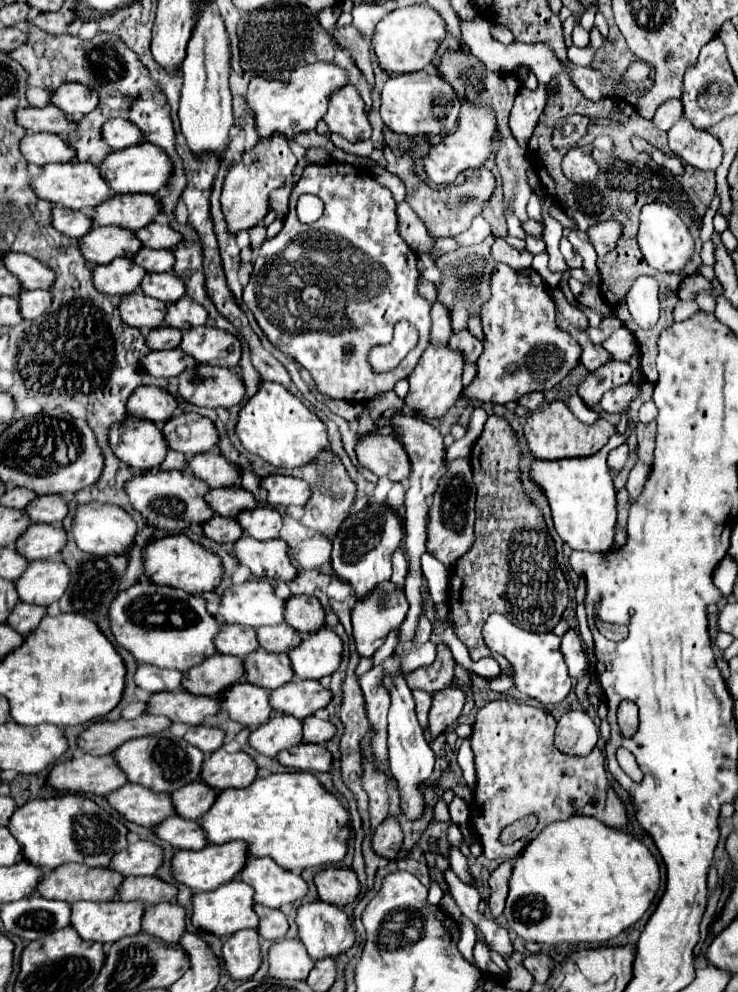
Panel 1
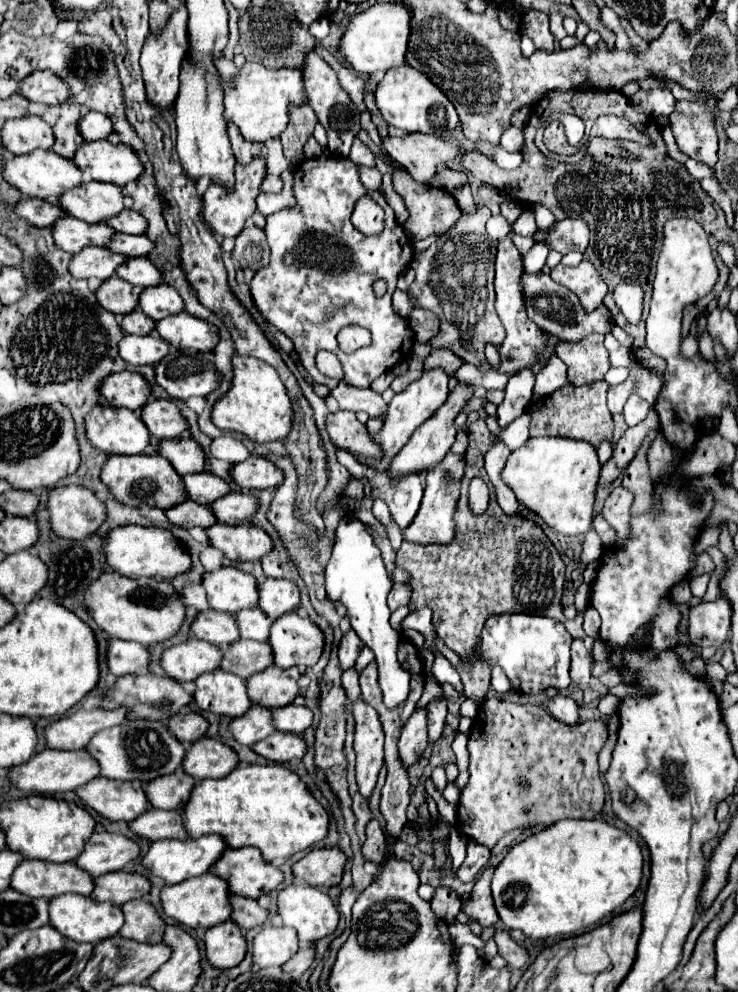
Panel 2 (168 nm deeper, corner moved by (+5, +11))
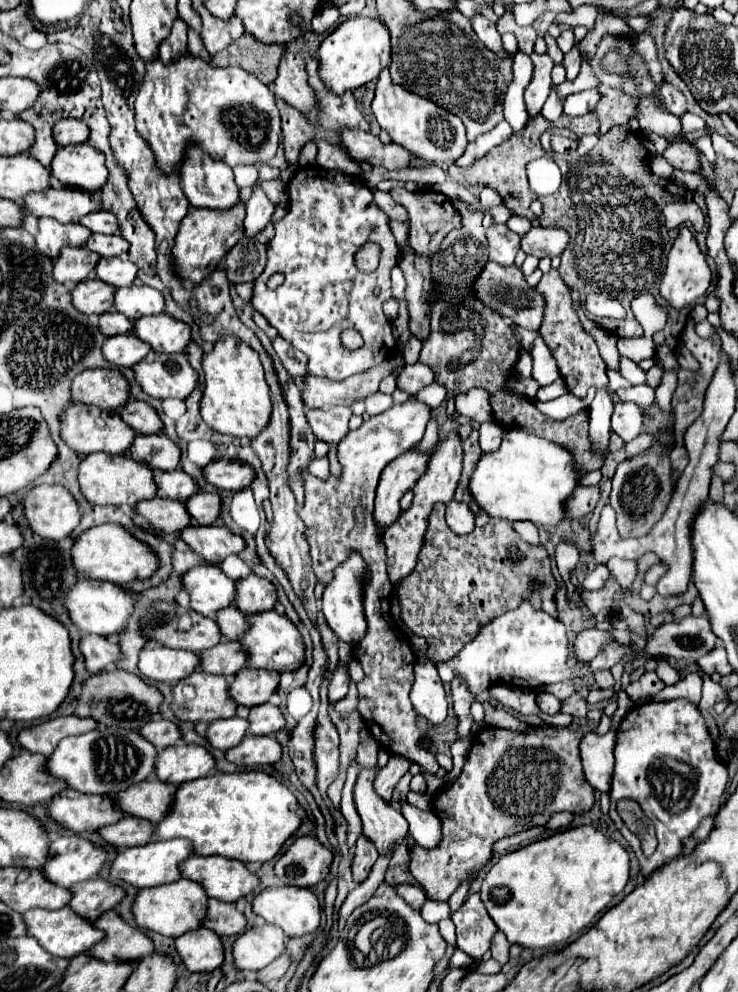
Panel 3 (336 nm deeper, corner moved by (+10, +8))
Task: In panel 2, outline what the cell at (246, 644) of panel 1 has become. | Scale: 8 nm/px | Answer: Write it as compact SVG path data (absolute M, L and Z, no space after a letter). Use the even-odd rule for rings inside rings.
M216 610L198 612L190 630L198 640L218 644L218 646L228 646L240 638L236 620L226 612L216 612Z

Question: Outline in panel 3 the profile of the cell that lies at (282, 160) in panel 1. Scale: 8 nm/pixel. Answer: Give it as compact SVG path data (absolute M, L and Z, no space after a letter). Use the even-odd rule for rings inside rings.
M239 201L237 205L229 207L229 211L211 211L211 209L189 209L185 219L181 221L175 247L173 247L173 271L195 285L199 285L227 255L227 251L245 235L243 231L245 219L245 205Z

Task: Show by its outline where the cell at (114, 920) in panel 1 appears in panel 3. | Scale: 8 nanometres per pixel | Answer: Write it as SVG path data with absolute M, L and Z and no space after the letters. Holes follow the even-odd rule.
M63 907L57 911L31 909L25 915L27 915L27 925L31 927L31 937L35 937L51 955L57 955L57 957L71 959L79 953L85 953L93 945L103 941L103 935L105 935L105 931L99 931L97 927L93 927L93 923L89 919L71 911L71 907Z

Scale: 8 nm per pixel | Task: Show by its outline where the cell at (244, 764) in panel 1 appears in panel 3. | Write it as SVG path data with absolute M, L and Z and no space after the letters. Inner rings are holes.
M179 743L175 747L167 747L159 753L157 777L181 785L185 781L193 781L199 777L207 777L215 771L213 755L201 745L187 745Z

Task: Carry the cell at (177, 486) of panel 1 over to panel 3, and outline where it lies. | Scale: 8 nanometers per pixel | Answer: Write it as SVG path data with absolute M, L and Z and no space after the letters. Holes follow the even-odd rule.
M91 453L79 465L79 485L83 487L83 495L91 499L95 505L137 505L139 501L149 501L157 497L157 485L153 479L153 469L145 463L133 461L127 455L111 457L105 453Z

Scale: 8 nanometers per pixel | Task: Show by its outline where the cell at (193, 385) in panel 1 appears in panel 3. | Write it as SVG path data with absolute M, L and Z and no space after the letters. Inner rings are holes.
M151 351L151 355L139 361L133 371L141 389L157 399L187 399L199 383L199 373L191 367L187 353L167 355Z

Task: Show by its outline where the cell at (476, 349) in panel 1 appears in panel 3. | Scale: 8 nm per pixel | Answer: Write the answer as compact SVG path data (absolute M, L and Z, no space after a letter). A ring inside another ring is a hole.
M419 361L413 365L405 365L405 369L401 371L401 375L397 379L397 387L407 391L409 395L415 395L417 391L421 391L423 387L427 387L431 383L435 383L433 369Z

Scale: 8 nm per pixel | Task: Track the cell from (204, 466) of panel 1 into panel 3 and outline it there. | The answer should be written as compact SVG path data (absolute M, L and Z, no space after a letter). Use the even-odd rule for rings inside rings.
M165 433L159 435L137 435L131 445L131 457L139 463L153 461L151 465L159 471L175 471L181 461L181 449Z

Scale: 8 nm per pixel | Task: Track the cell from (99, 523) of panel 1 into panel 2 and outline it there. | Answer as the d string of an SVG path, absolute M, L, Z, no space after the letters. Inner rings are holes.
M58 486L48 492L52 532L68 540L84 540L106 520L106 508L84 486Z

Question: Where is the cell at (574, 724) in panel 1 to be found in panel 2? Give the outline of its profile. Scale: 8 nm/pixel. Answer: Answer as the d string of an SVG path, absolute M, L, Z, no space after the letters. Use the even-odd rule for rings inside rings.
M558 694L546 702L546 708L556 720L564 724L576 724L578 720L578 704L570 696Z

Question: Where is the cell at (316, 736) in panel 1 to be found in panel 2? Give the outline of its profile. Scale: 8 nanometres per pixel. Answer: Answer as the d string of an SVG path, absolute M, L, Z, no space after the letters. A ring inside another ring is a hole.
M288 704L286 708L274 708L272 720L280 732L300 734L312 724L312 712L306 706Z

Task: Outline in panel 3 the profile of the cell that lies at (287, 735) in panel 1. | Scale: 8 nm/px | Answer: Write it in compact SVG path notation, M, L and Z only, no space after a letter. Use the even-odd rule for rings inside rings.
M241 717L219 719L219 721L215 721L215 723L209 725L209 729L207 729L207 739L209 739L209 743L211 743L215 749L227 751L227 749L237 747L237 745L245 739L247 727L249 727L247 719L241 719Z

